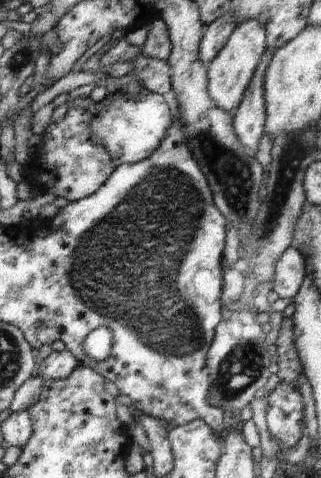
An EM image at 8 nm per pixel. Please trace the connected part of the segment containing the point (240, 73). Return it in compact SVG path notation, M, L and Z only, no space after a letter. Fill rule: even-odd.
M248 20L237 24L235 32L228 38L224 48L207 67L207 90L210 98L218 108L232 114L246 95L247 86L251 84L252 77L260 62L260 58L267 48L266 30L260 22Z

